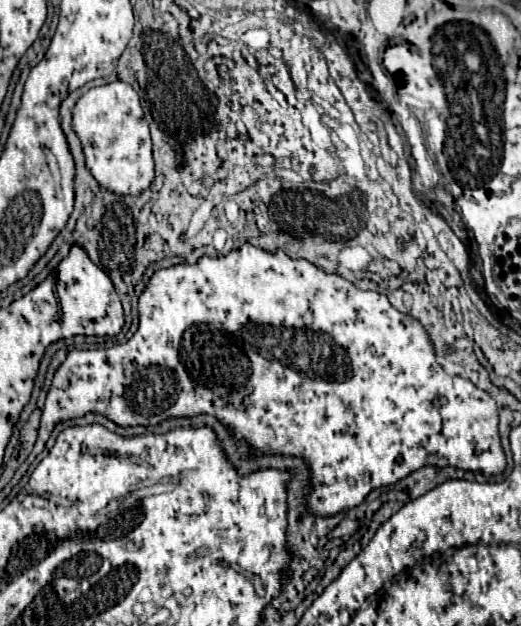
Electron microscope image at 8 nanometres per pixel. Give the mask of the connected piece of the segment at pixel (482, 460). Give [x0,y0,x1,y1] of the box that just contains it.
[17,243,505,513]

